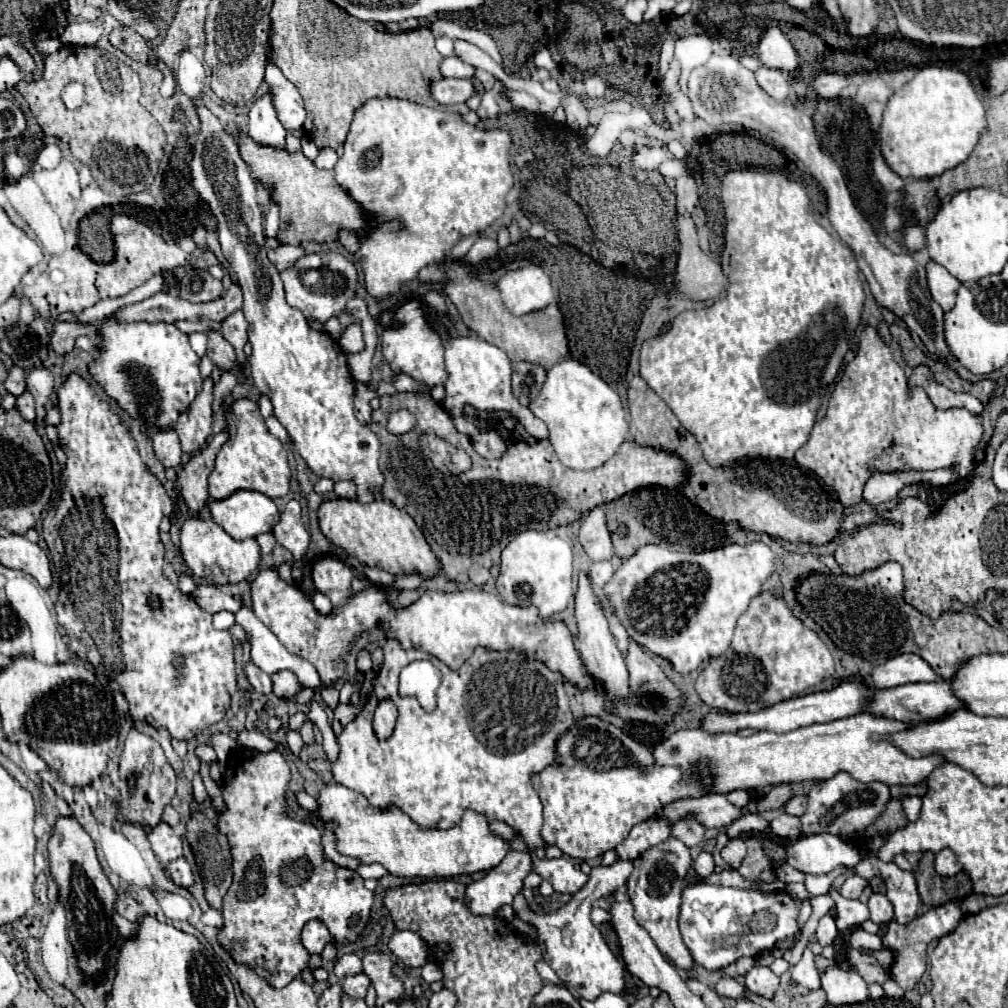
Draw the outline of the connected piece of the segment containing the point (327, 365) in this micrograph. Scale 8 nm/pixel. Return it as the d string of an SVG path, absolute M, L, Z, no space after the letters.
M184 52L176 70L176 82L194 102L200 120L190 162L192 184L218 218L224 256L244 290L242 310L248 320L248 342L252 344L248 366L254 384L274 404L274 416L288 430L296 450L310 470L316 476L334 482L354 482L358 502L368 504L376 500L376 492L384 484L384 474L378 466L380 440L354 414L354 378L348 370L344 350L330 338L330 334L312 330L304 314L298 312L298 308L292 308L284 298L278 270L266 258L262 212L256 202L256 182L240 156L236 138L228 134L220 120L204 106L204 80L206 72L202 62L192 52Z

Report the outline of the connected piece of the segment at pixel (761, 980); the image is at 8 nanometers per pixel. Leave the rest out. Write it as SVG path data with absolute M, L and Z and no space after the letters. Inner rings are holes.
M754 966L746 974L746 986L758 996L764 998L774 998L780 986L780 978L768 968L768 966Z

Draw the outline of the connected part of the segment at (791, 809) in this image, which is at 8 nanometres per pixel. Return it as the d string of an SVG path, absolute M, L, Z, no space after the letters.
M792 796L784 808L788 814L794 816L802 816L802 812L806 810L806 796Z

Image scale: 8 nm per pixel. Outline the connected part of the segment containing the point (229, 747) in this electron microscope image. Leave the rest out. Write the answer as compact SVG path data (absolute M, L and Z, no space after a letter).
M220 732L220 734L214 734L214 736L212 736L212 748L216 750L220 762L226 762L228 754L230 754L236 746L238 746L236 740L230 738L228 734L222 734L222 732Z

